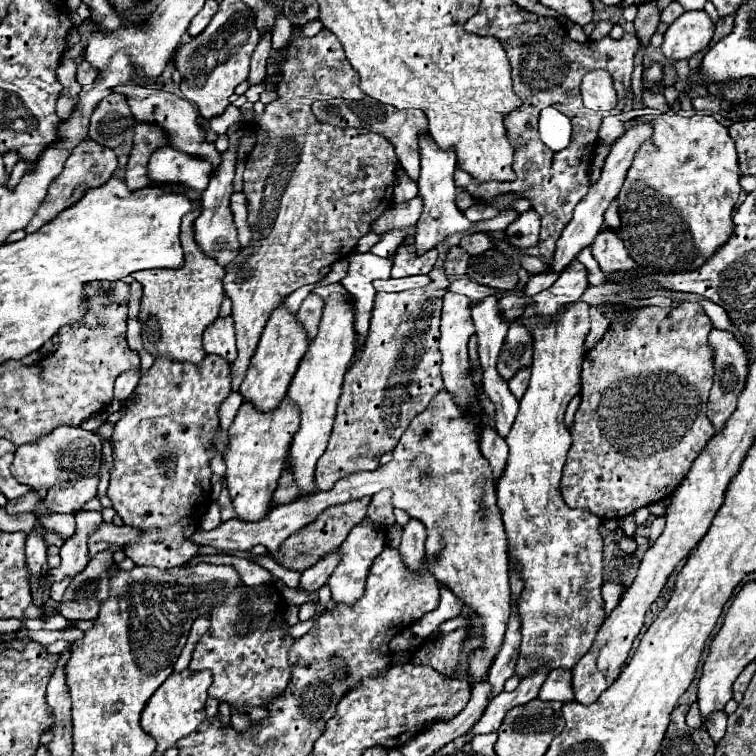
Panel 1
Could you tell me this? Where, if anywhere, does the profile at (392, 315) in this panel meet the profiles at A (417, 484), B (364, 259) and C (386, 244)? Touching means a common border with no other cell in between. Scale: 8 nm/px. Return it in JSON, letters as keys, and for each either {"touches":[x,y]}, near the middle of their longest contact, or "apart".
{"A":{"touches":[414,418]},"B":{"touches":[368,326]},"C":"apart"}

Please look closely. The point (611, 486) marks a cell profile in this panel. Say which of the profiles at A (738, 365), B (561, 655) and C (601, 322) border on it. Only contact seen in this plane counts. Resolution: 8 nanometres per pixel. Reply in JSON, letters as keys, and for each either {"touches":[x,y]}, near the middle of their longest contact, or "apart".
{"A":{"touches":[712,380]},"B":{"touches":[560,480]},"C":{"touches":[601,337]}}

